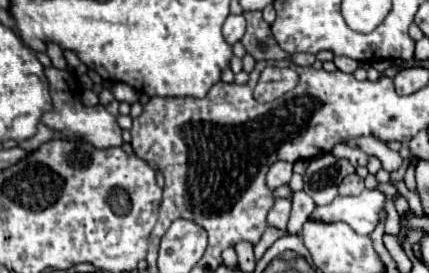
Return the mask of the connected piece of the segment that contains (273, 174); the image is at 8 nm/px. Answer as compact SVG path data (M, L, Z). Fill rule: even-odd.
M276 161L268 175L266 175L266 185L270 189L276 189L276 187L282 187L282 185L288 185L290 183L290 177L292 177L292 165L286 163L286 161Z

